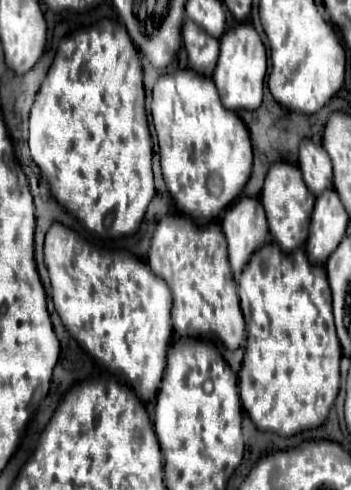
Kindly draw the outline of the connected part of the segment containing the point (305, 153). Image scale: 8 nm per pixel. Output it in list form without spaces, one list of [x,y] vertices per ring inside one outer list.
[[[305,138],[299,148],[299,170],[307,188],[319,196],[325,188],[333,186],[331,160],[327,150],[321,144],[315,144],[311,138]]]

